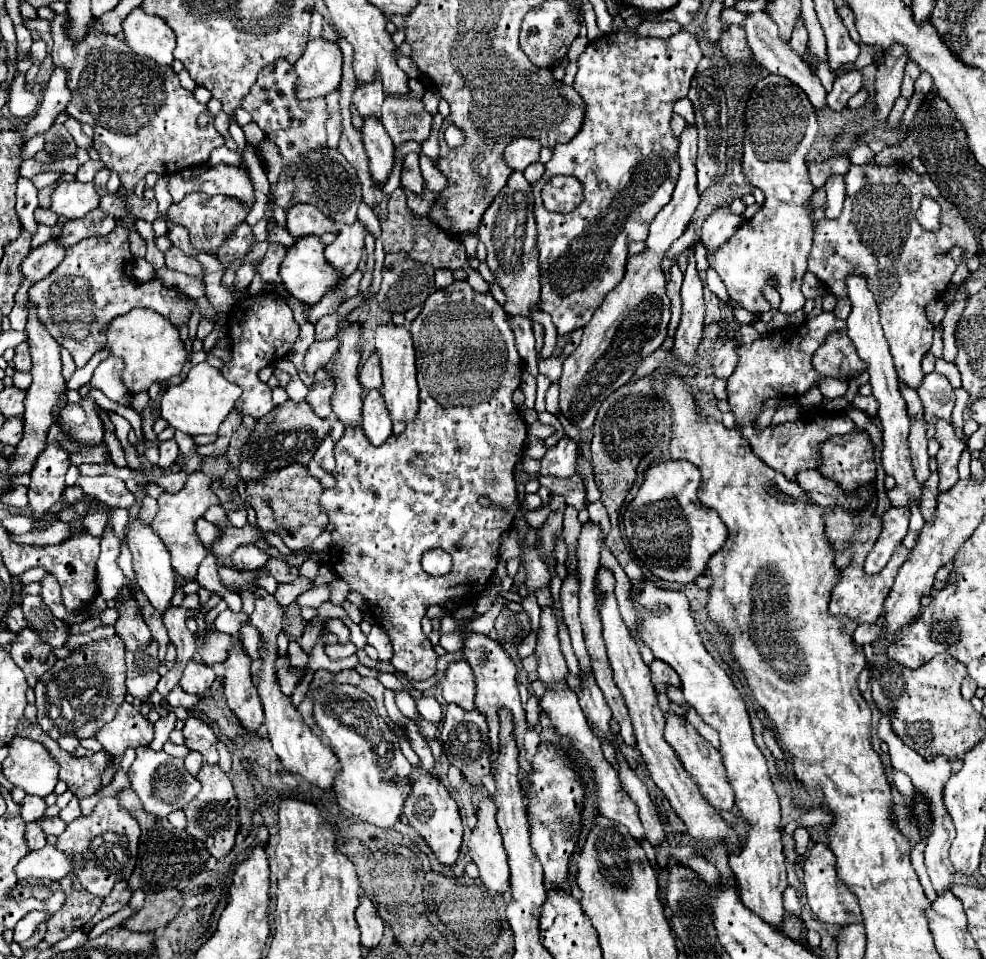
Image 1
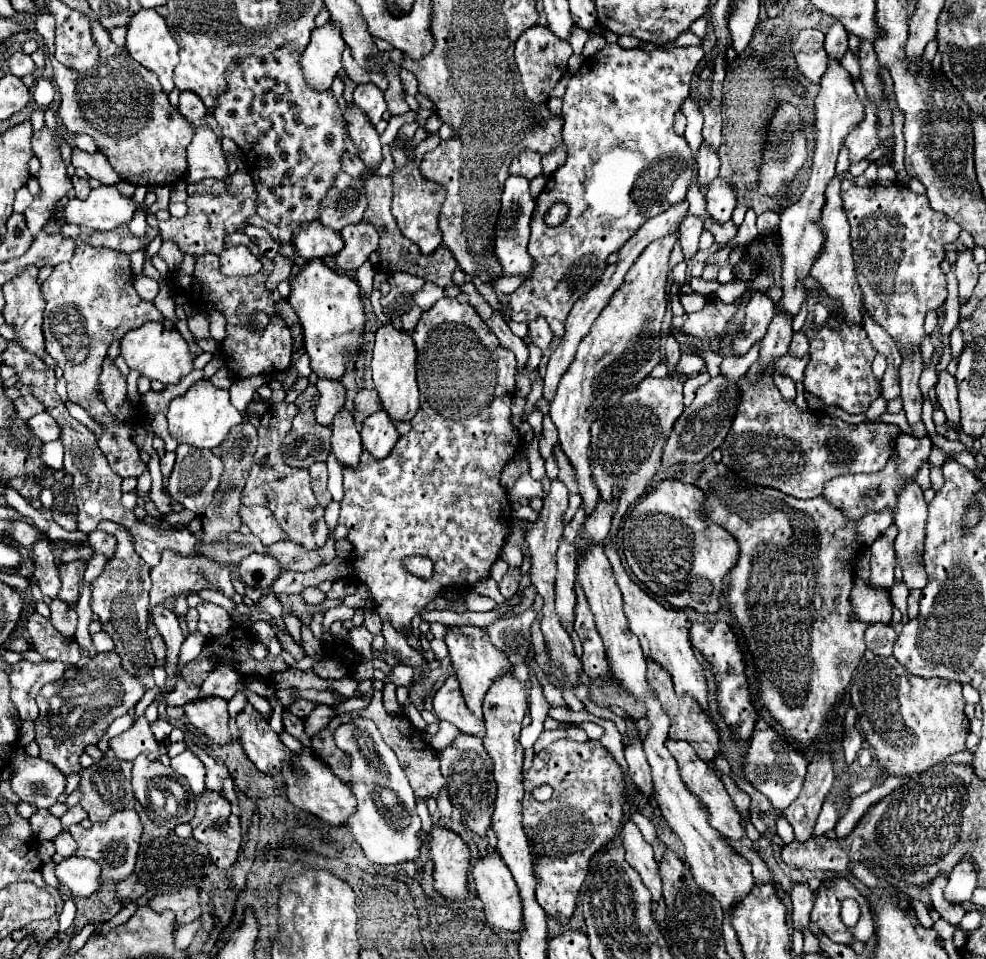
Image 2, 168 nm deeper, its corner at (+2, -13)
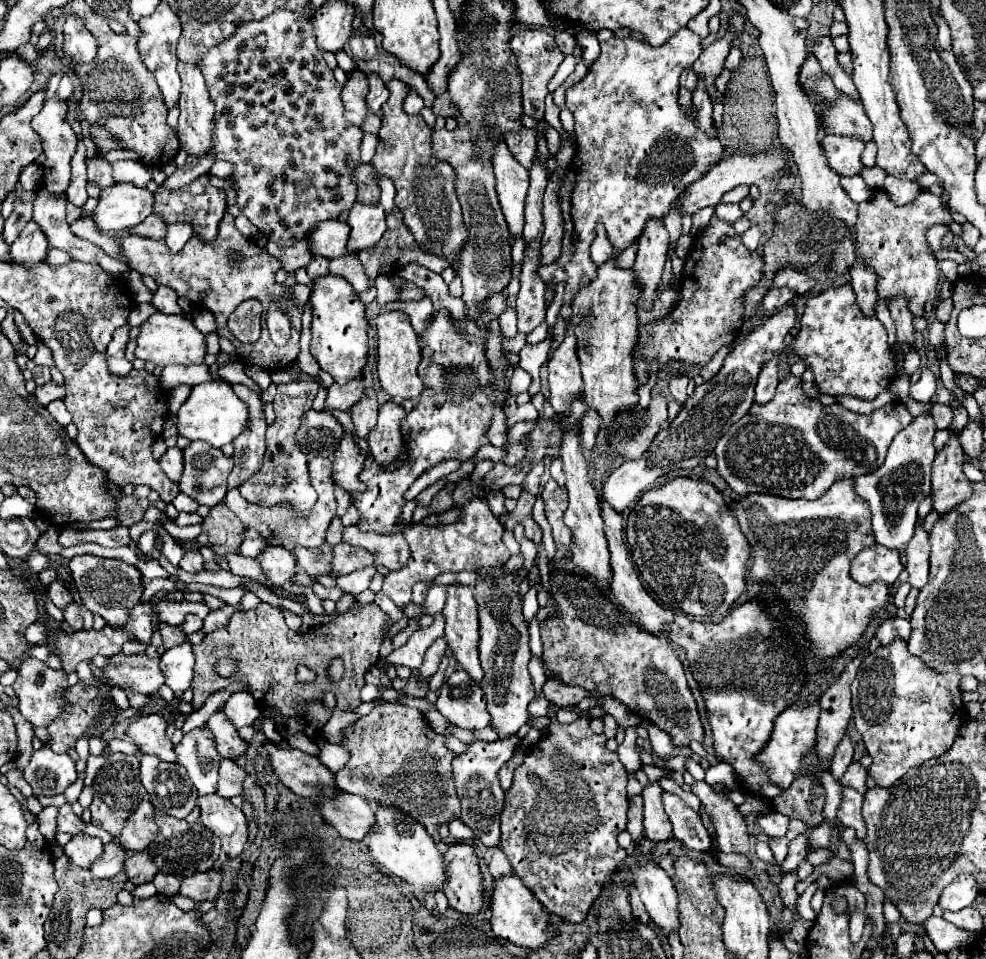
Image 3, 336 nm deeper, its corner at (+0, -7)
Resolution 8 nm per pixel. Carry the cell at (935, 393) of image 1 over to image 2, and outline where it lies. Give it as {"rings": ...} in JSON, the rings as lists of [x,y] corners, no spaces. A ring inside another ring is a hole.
{"rings":[[[901,433],[897,437],[895,445],[897,445],[895,455],[891,455],[887,465],[879,473],[845,475],[845,477],[839,477],[839,479],[831,479],[831,483],[827,483],[827,487],[823,491],[823,497],[827,501],[831,501],[837,509],[841,509],[849,519],[861,519],[869,511],[885,511],[885,509],[889,509],[891,513],[895,513],[897,497],[903,491],[903,485],[907,485],[911,479],[915,481],[921,465],[929,459],[933,441],[931,441],[931,437],[915,439],[911,435]]]}

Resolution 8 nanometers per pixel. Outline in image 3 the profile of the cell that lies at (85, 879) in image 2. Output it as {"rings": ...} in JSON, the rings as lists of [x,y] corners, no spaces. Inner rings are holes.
{"rings":[[[109,843],[109,845],[103,847],[101,857],[97,857],[97,861],[93,861],[93,865],[89,867],[89,871],[97,879],[107,879],[107,877],[117,875],[123,869],[125,859],[127,859],[125,851],[117,843]]]}

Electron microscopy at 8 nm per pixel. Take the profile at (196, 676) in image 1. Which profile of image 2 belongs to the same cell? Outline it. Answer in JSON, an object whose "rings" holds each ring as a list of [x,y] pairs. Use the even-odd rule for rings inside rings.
{"rings":[[[197,699],[185,705],[185,715],[189,723],[205,737],[209,737],[215,745],[231,743],[225,699]]]}

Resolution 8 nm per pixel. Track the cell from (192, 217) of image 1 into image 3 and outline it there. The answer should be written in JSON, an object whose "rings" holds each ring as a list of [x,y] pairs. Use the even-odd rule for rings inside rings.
{"rings":[[[201,175],[189,185],[181,187],[179,191],[167,191],[159,187],[155,193],[155,203],[153,203],[153,213],[163,217],[167,225],[173,225],[177,221],[187,223],[193,227],[195,237],[201,237],[203,241],[215,241],[217,239],[217,227],[221,223],[221,217],[225,215],[225,205],[227,205],[227,195],[223,189],[217,189],[209,183],[209,175]]]}

